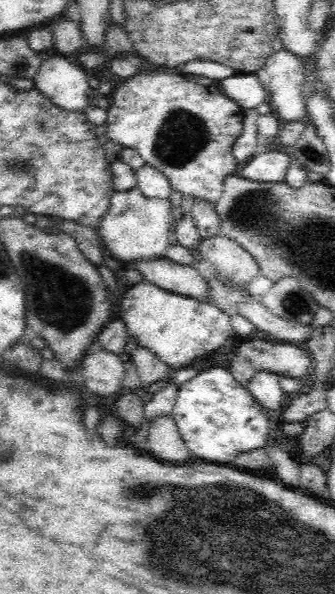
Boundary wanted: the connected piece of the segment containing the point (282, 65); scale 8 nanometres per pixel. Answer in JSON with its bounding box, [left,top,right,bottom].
[256,49,307,123]

